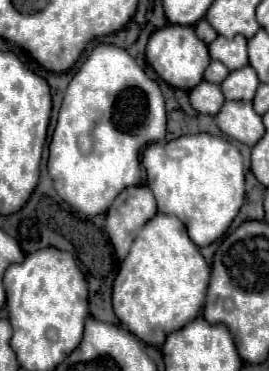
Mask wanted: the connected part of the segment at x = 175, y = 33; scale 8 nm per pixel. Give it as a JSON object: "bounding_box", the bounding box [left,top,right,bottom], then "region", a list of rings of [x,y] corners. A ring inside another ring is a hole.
{"bounding_box":[146,24,210,90],"region":[[[172,24],[158,28],[150,36],[146,46],[146,60],[164,82],[180,90],[192,90],[198,82],[202,82],[204,70],[210,64],[208,46],[196,36],[195,30],[190,26],[172,26]]]}

